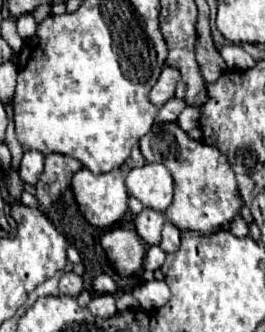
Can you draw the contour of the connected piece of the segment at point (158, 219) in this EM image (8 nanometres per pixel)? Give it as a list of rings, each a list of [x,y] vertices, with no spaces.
[[[145,208],[141,214],[135,216],[135,228],[137,228],[137,234],[149,244],[159,244],[161,242],[161,228],[165,224],[165,214],[163,212],[157,212],[157,210],[151,210],[151,208]]]

